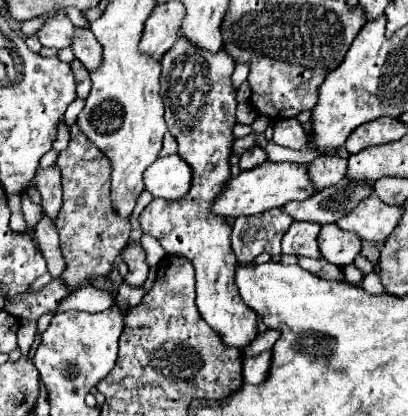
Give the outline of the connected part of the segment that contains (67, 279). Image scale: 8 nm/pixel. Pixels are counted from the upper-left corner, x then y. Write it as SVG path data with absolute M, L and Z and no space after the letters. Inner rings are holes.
M70 130L70 146L58 154L56 166L62 174L64 202L56 216L56 228L60 234L60 250L66 262L66 270L60 280L70 292L88 286L92 278L106 278L114 268L116 256L126 248L130 236L130 222L120 222L112 214L112 204L108 202L108 160L100 150L76 130Z

